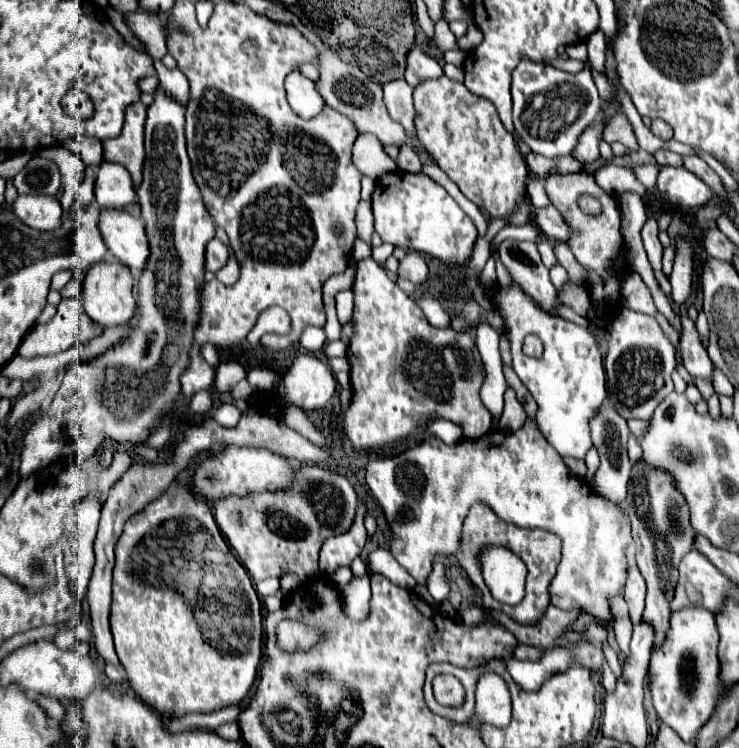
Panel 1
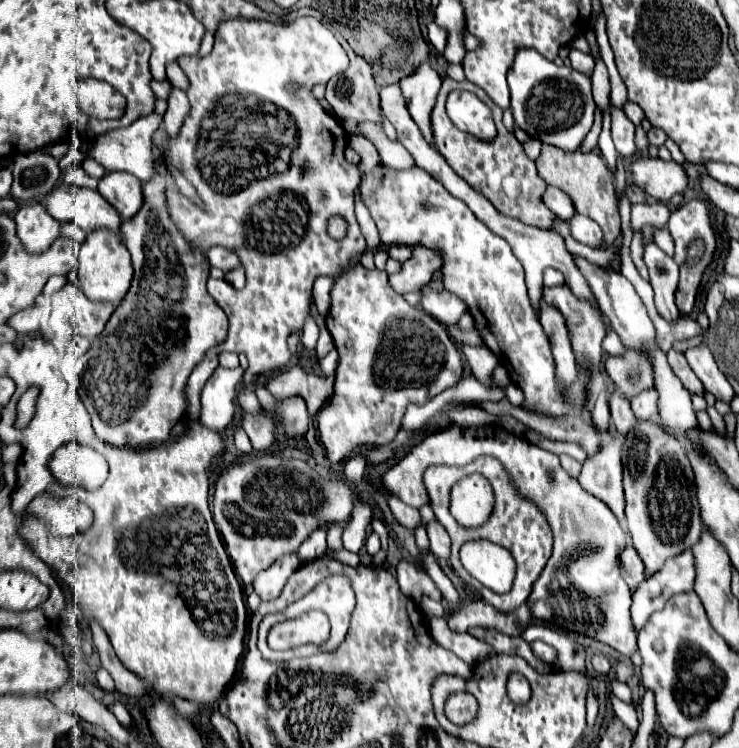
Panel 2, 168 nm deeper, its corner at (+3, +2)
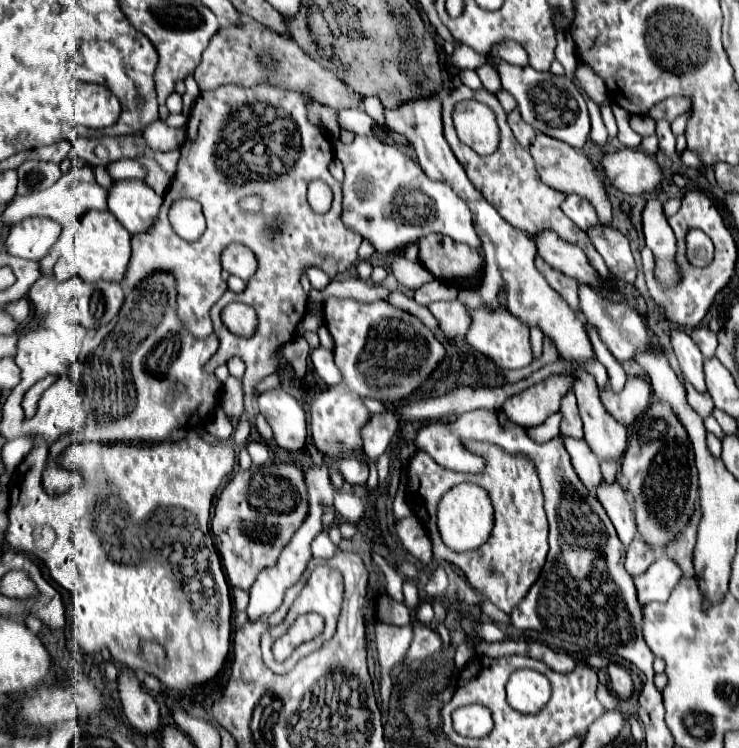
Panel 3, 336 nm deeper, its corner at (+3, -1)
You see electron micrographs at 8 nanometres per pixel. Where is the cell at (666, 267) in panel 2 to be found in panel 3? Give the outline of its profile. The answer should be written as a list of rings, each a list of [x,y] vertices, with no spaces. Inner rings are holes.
[[[674,329],[670,333],[672,337],[672,349],[678,357],[680,363],[680,371],[682,377],[700,393],[708,391],[706,383],[704,383],[704,375],[702,375],[702,365],[704,365],[704,357],[698,349],[698,345],[690,339],[690,335],[686,335],[682,329]]]

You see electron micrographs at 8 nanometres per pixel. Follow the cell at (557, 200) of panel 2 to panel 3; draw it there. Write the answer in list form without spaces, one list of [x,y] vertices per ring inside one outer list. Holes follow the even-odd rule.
[[[574,193],[568,195],[564,205],[561,205],[561,207],[564,207],[565,215],[570,217],[584,231],[600,225],[600,219],[598,219],[594,207],[586,199],[582,199],[580,195],[574,195]]]

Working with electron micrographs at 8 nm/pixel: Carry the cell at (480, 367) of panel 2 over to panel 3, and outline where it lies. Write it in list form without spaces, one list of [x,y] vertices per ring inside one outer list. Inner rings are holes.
[[[564,437],[564,447],[572,457],[572,465],[578,473],[578,477],[582,479],[582,483],[594,491],[594,487],[598,487],[598,483],[602,483],[602,473],[600,473],[600,459],[590,451],[590,447],[582,441]]]

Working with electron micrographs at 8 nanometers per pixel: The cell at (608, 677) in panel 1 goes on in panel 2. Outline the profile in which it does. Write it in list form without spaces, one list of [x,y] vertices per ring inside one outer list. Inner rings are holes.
[[[610,692],[610,702],[612,702],[612,708],[614,708],[616,716],[618,716],[632,732],[636,732],[636,730],[638,730],[638,716],[636,716],[634,706],[628,704],[628,702],[622,702],[622,700],[616,698],[612,692]]]

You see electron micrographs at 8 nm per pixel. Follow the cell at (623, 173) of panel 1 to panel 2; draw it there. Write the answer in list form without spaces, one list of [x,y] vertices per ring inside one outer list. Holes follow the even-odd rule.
[[[652,127],[647,132],[647,137],[648,137],[648,145],[649,145],[649,147],[650,146],[660,147],[668,139],[667,134],[662,129],[654,128],[654,127]]]

